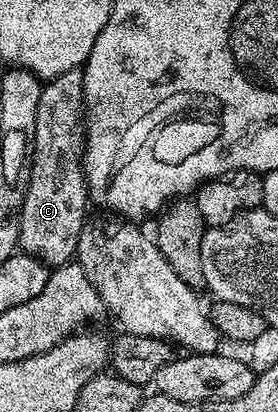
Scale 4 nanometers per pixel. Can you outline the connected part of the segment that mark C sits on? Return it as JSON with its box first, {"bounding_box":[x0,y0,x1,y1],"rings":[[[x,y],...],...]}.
{"bounding_box":[18,69,90,267],"rings":[[[71,69],[51,78],[40,90],[18,223],[19,248],[32,257],[39,257],[49,267],[69,264],[75,258],[78,239],[89,216],[90,198],[88,185],[84,182],[83,147],[84,74],[80,69]]]}

